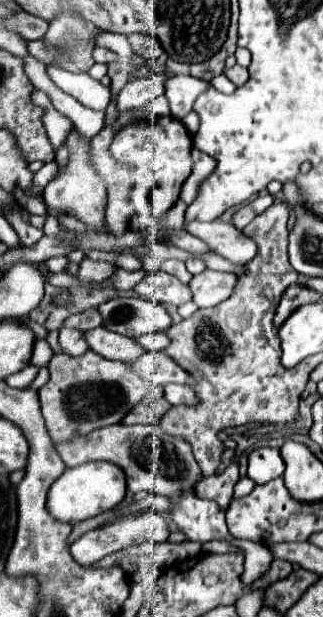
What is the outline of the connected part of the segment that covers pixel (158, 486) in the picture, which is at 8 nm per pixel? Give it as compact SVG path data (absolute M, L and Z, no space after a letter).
M113 424L95 430L87 436L77 436L75 440L55 444L55 450L59 452L61 460L67 466L79 466L91 460L107 460L117 464L127 476L127 490L133 494L145 490L151 494L167 496L171 500L169 520L177 530L181 530L187 536L187 540L201 544L211 540L221 540L239 548L245 554L245 572L243 572L245 582L257 580L269 568L273 556L267 546L235 540L227 528L225 512L215 504L215 500L203 500L195 496L195 484L197 480L201 480L201 472L199 472L199 464L195 464L195 458L191 456L191 444L187 444L187 440L179 440L179 436L171 436L159 430L157 426L149 426L149 424L135 424L135 426Z

